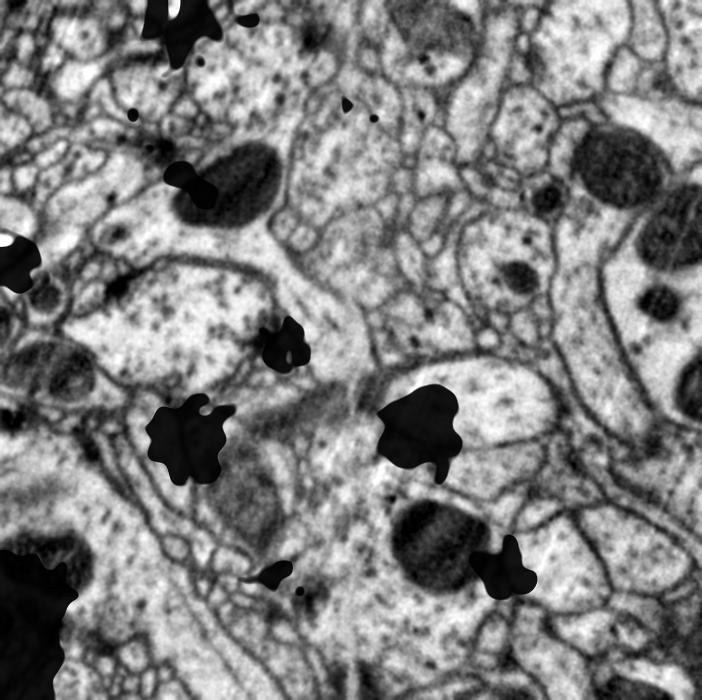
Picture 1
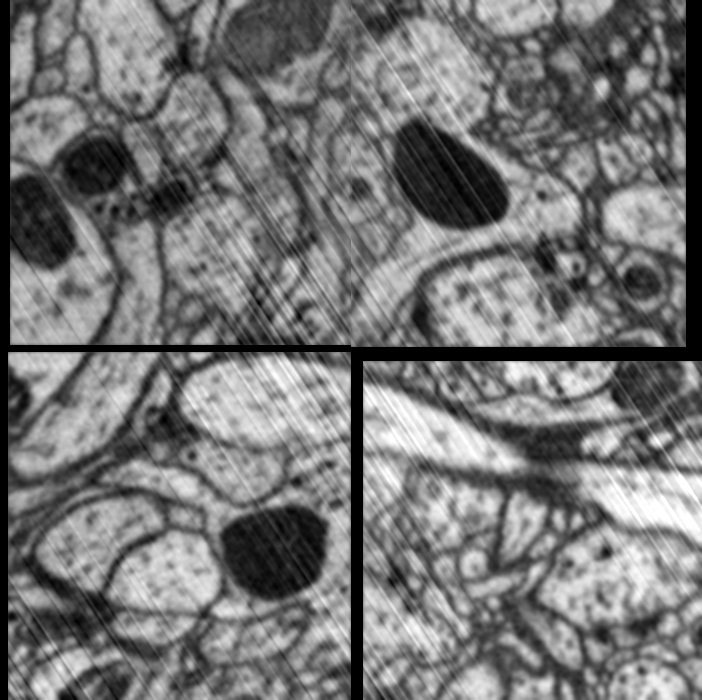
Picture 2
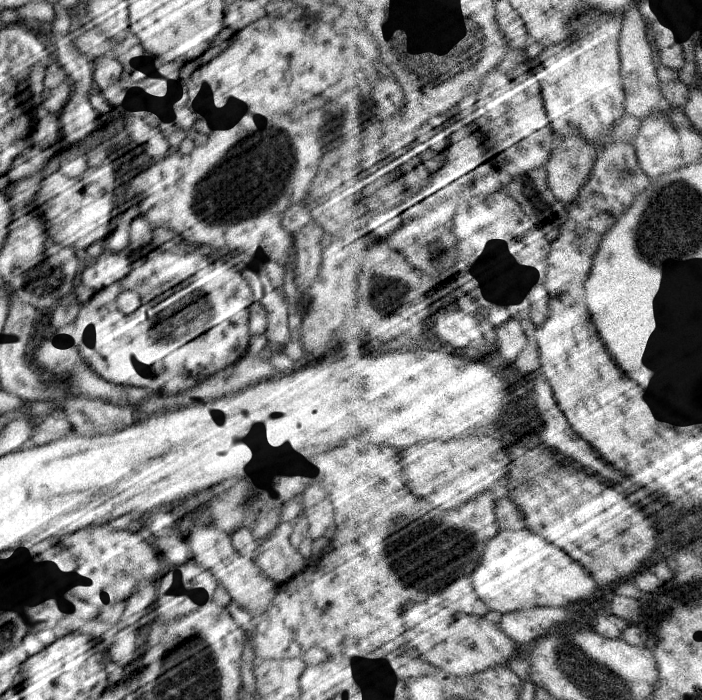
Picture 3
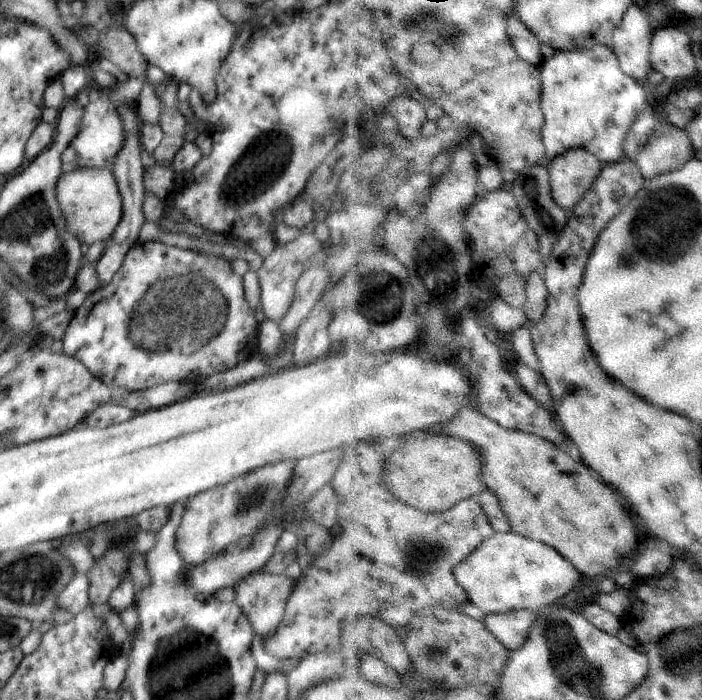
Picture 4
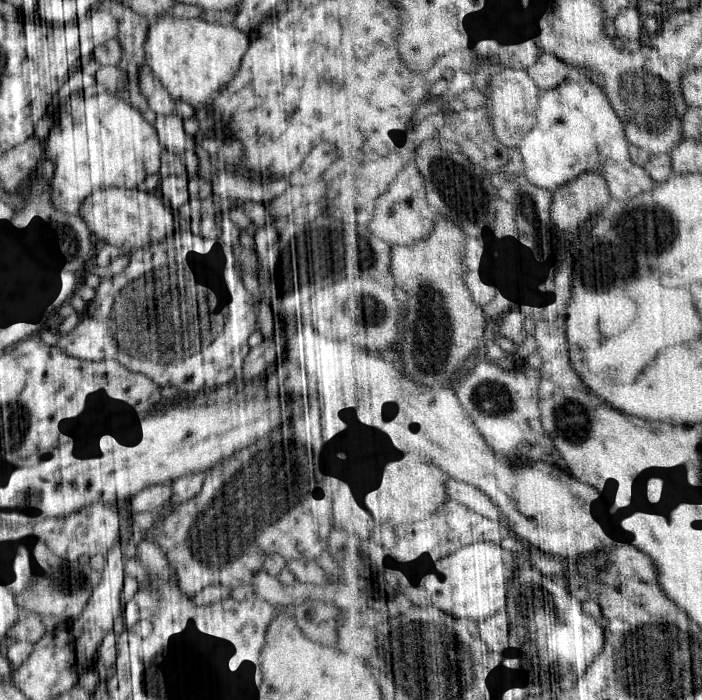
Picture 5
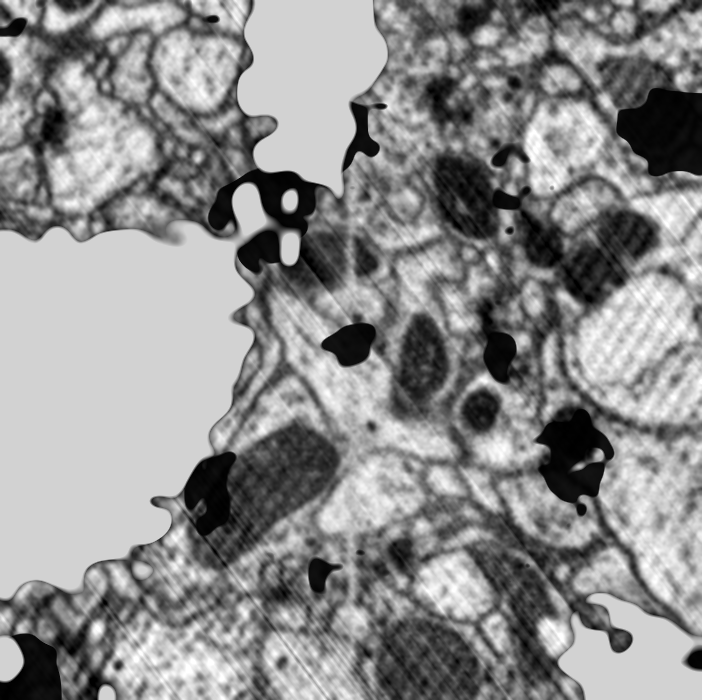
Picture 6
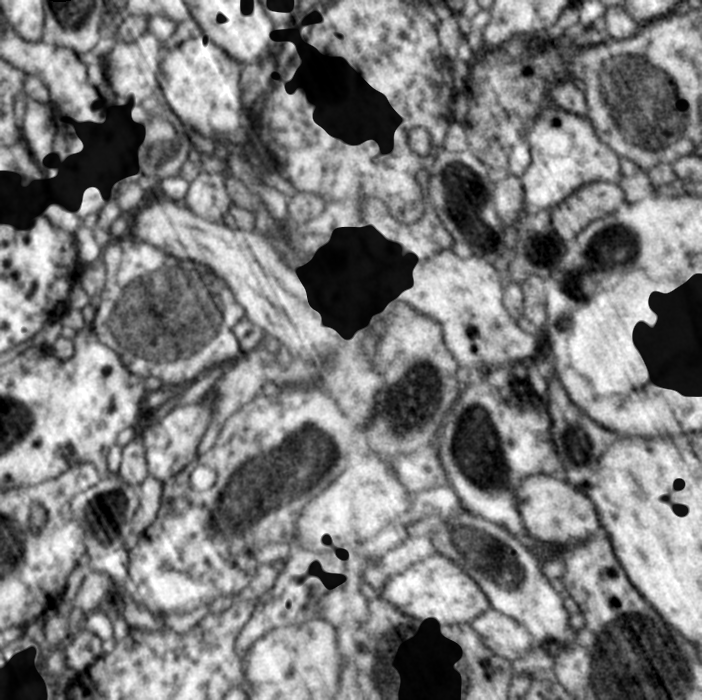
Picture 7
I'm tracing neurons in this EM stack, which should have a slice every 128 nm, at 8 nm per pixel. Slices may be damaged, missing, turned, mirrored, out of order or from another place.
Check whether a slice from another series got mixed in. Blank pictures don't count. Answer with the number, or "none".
none

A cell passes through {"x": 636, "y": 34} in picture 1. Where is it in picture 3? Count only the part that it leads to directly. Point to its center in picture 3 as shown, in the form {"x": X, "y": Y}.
{"x": 673, "y": 55}

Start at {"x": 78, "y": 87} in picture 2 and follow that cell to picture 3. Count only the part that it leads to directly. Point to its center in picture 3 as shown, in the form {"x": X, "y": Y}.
{"x": 640, "y": 73}

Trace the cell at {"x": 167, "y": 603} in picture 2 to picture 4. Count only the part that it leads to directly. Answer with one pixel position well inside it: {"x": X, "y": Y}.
{"x": 509, "y": 573}

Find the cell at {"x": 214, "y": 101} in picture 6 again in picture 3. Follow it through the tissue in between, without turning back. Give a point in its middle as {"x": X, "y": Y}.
{"x": 176, "y": 15}

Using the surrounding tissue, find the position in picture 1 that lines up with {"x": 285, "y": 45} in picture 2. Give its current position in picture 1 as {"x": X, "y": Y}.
{"x": 426, "y": 51}

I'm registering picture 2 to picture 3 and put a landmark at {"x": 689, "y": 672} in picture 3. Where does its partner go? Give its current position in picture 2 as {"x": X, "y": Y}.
{"x": 20, "y": 673}

